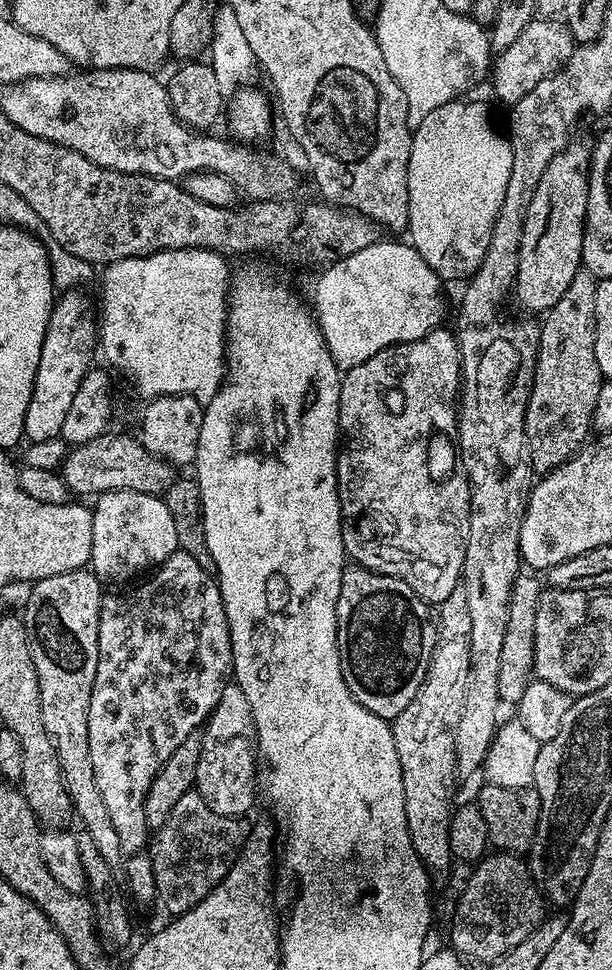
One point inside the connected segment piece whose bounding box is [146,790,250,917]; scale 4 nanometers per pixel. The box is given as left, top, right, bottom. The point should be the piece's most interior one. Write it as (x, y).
(195, 848)

